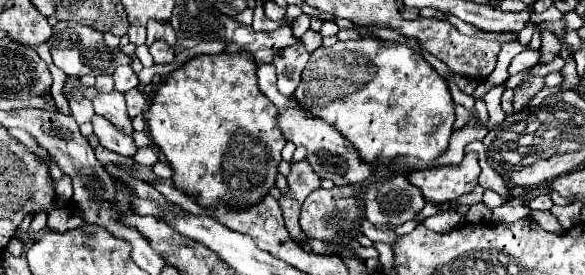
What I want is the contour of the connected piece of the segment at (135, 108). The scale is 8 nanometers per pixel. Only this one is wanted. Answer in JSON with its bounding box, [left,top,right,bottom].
[125,89,147,119]

